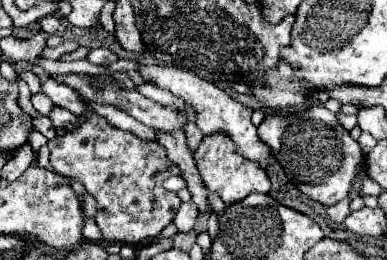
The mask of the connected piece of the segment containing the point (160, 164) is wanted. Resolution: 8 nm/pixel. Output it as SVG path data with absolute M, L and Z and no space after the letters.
M90 114L88 120L86 118L85 123L73 132L67 132L64 136L50 140L48 148L54 170L58 174L76 178L86 188L86 192L94 196L96 206L98 206L98 210L94 214L94 222L98 224L104 240L140 244L146 238L154 238L160 234L160 230L166 224L170 224L174 220L176 210L182 204L174 192L168 192L162 186L162 182L168 176L178 174L178 168L166 158L166 150L162 150L160 144L142 142L132 132L122 132L122 130L110 126L104 118L100 118L96 114Z

